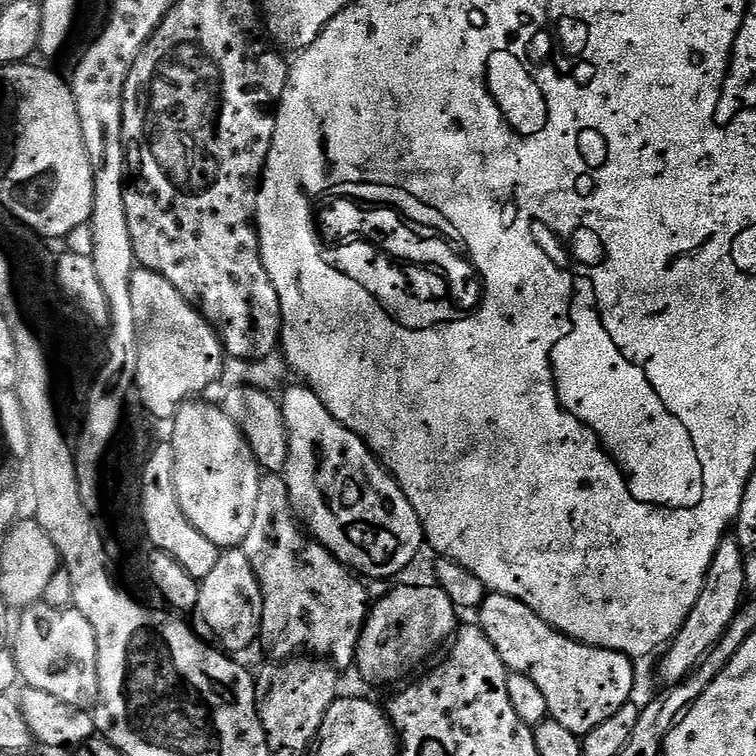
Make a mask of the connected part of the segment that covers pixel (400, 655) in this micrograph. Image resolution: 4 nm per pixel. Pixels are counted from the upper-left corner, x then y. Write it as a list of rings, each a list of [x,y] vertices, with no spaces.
[[[399,585],[394,588],[377,604],[375,601],[371,605],[356,642],[355,671],[360,671],[361,678],[372,684],[388,684],[406,675],[415,664],[422,663],[443,640],[451,641],[458,631],[456,603],[440,587]]]

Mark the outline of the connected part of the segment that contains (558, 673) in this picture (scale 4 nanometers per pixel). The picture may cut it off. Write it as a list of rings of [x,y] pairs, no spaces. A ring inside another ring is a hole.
[[[492,592],[491,595],[485,599],[482,605],[482,613],[484,612],[484,620],[482,624],[485,629],[490,633],[493,640],[496,641],[501,652],[504,653],[509,665],[513,669],[516,668],[532,668],[530,672],[531,679],[537,681],[540,685],[540,689],[548,695],[548,706],[553,713],[558,714],[558,719],[562,726],[566,726],[566,730],[570,730],[575,736],[586,737],[591,732],[600,726],[607,720],[614,718],[616,714],[622,711],[623,708],[629,707],[633,703],[632,695],[636,692],[636,664],[637,661],[633,657],[628,656],[624,652],[615,652],[612,648],[596,648],[593,644],[583,644],[581,640],[576,640],[572,636],[568,636],[565,632],[560,632],[559,629],[553,628],[552,625],[546,620],[540,613],[529,606],[525,600],[519,600],[513,596],[503,596],[500,592]]]

